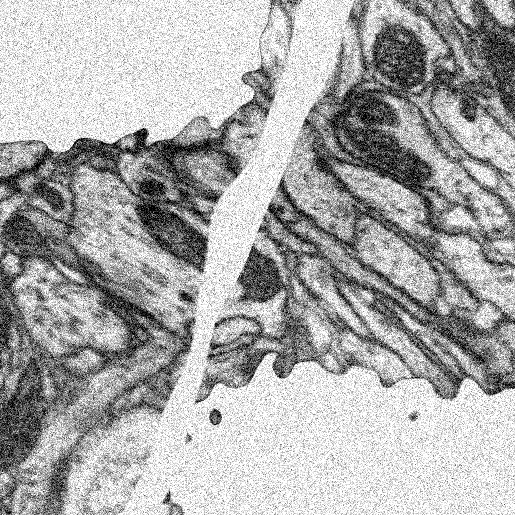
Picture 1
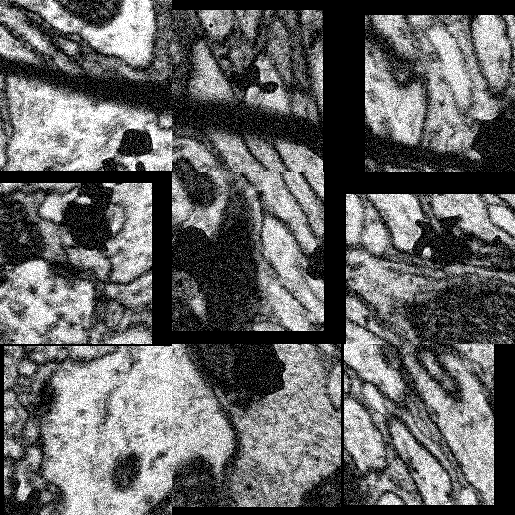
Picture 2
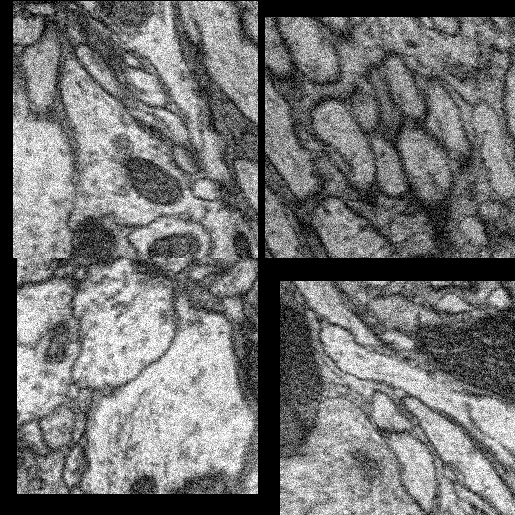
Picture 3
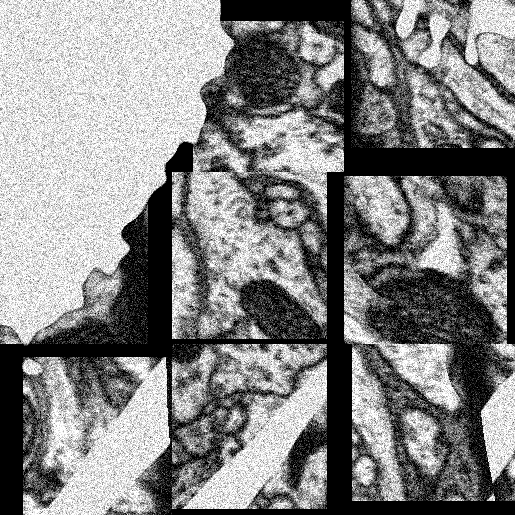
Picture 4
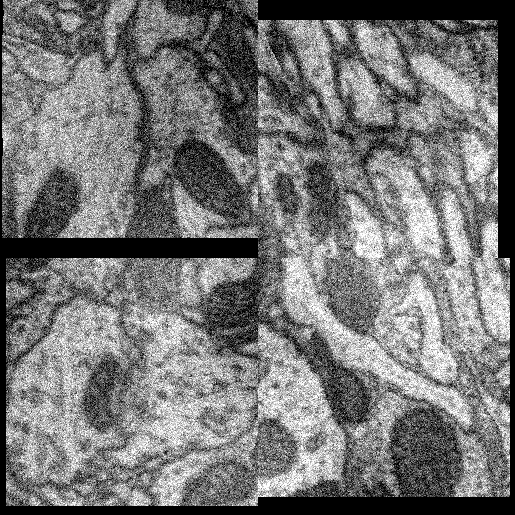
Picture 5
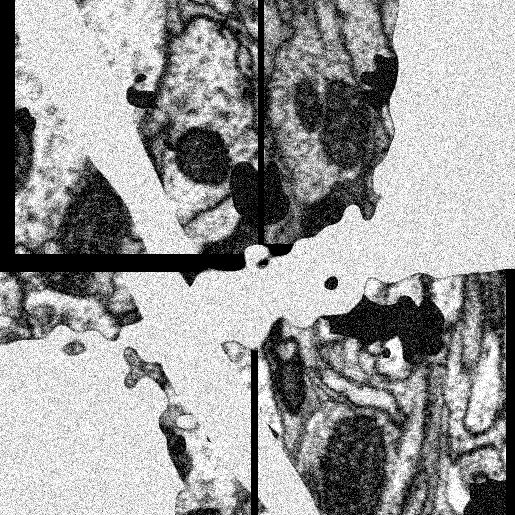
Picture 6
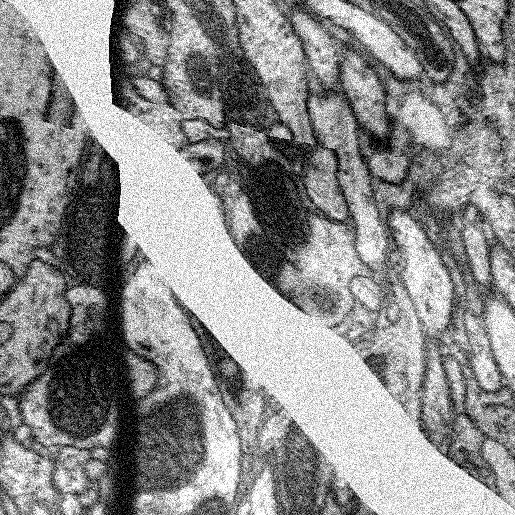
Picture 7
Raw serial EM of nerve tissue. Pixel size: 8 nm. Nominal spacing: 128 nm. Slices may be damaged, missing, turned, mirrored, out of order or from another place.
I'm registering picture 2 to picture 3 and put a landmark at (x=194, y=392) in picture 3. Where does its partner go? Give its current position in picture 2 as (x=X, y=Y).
(x=163, y=374)

